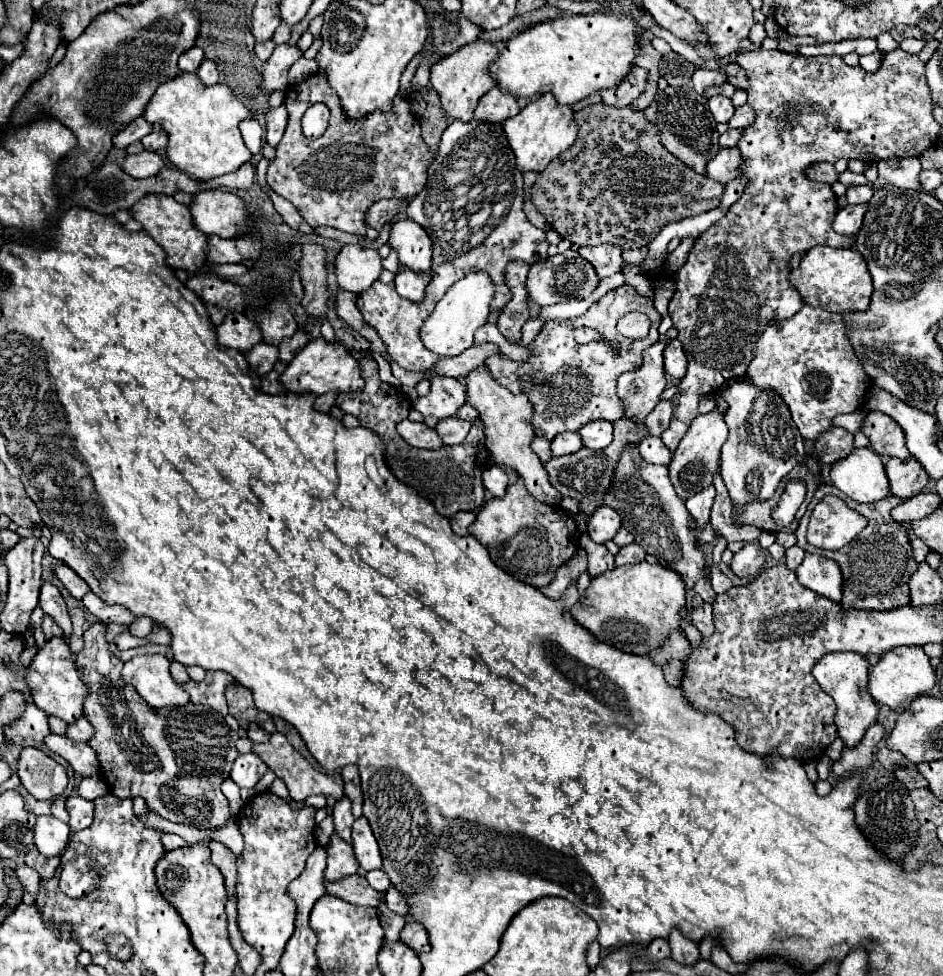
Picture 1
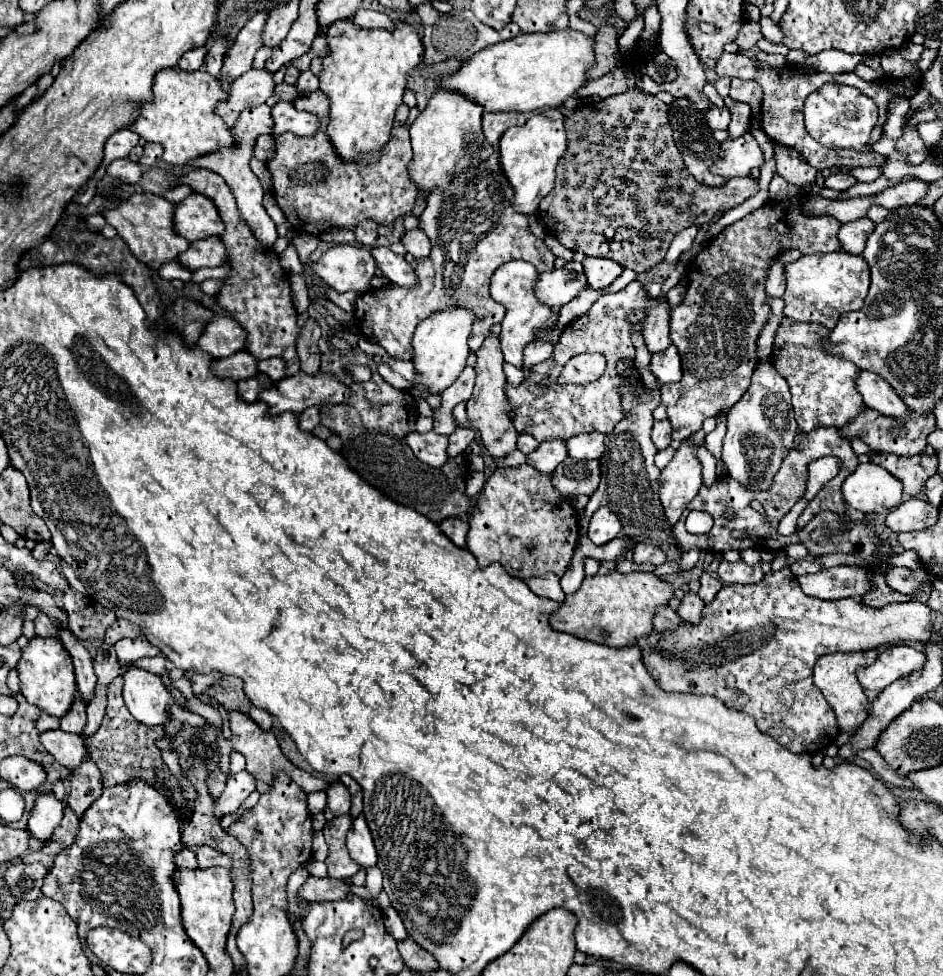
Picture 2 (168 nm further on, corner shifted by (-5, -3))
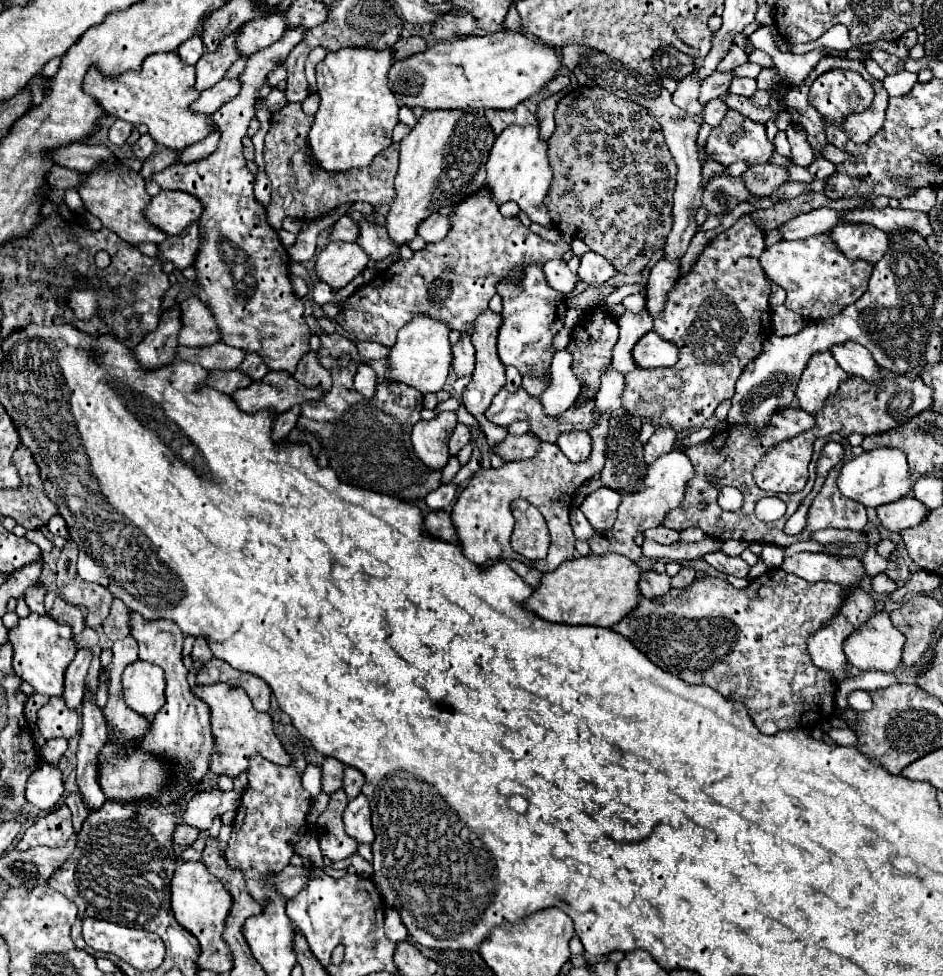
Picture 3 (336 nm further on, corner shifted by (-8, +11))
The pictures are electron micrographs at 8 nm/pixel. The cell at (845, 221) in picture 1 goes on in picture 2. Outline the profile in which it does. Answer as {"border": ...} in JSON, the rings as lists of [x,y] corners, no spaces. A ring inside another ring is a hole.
{"border":[[[868,217],[844,223],[838,231],[838,239],[840,239],[840,247],[846,253],[852,255],[860,255],[866,247],[866,239],[870,237],[870,233],[874,231],[874,223]]]}

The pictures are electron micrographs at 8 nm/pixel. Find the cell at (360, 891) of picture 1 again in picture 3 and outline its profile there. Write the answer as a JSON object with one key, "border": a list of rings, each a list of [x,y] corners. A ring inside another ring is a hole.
{"border":[[[289,865],[279,875],[269,877],[269,883],[275,885],[281,893],[285,893],[287,899],[293,899],[309,883],[309,875],[311,875],[309,869]]]}

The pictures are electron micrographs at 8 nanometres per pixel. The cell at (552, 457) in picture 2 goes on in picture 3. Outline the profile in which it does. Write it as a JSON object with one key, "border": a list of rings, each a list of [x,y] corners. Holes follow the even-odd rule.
{"border":[[[529,431],[527,435],[521,435],[521,437],[507,437],[503,443],[499,443],[495,447],[495,453],[501,455],[505,461],[521,461],[521,459],[529,459],[529,457],[535,457],[539,453],[539,447],[541,447],[541,439]]]}

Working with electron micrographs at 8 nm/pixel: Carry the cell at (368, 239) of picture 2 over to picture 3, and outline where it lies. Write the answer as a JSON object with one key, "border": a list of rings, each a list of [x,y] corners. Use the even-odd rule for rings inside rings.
{"border":[[[343,215],[335,223],[331,233],[333,241],[357,241],[357,237],[359,237],[359,223],[353,221],[349,215]]]}

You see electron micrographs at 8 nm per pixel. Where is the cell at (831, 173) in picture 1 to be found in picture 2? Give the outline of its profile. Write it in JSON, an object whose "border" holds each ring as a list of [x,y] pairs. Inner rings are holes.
{"border":[[[776,145],[774,147],[774,157],[776,157],[776,173],[782,175],[788,183],[804,187],[816,179],[818,169],[810,167],[798,151],[790,151],[790,147]]]}

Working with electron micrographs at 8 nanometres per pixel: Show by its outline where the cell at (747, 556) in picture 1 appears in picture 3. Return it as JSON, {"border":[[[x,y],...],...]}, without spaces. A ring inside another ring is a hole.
{"border":[[[715,551],[715,553],[709,553],[703,557],[711,567],[715,567],[717,571],[721,573],[727,573],[727,575],[735,575],[735,577],[741,577],[741,579],[747,579],[749,577],[749,571],[751,567],[741,559],[741,557],[729,557],[721,551]]]}

